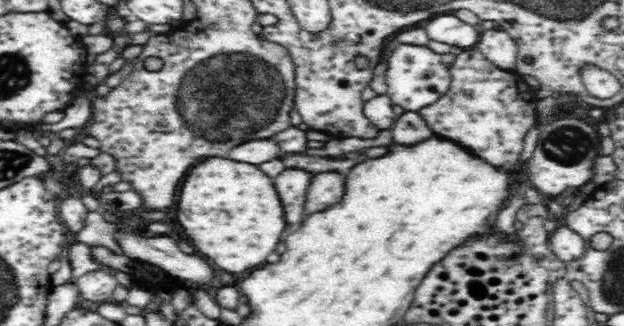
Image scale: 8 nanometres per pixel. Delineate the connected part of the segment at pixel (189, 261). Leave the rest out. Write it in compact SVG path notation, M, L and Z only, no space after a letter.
M115 220L115 222L121 222L121 227L117 231L117 239L127 257L152 260L154 264L167 270L174 279L190 280L198 285L198 288L216 280L216 270L206 260L194 254L184 254L172 238L155 235L145 238L127 234L123 232L127 225L122 220Z

